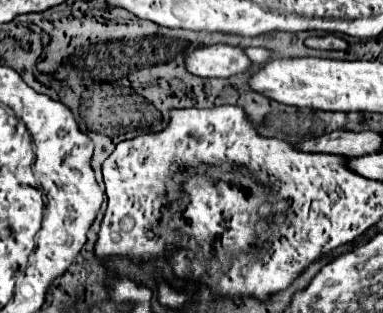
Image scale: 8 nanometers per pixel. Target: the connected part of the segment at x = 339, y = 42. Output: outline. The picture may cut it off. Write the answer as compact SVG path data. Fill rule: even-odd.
M315 35L305 39L305 47L311 49L347 49L347 43L335 35Z

